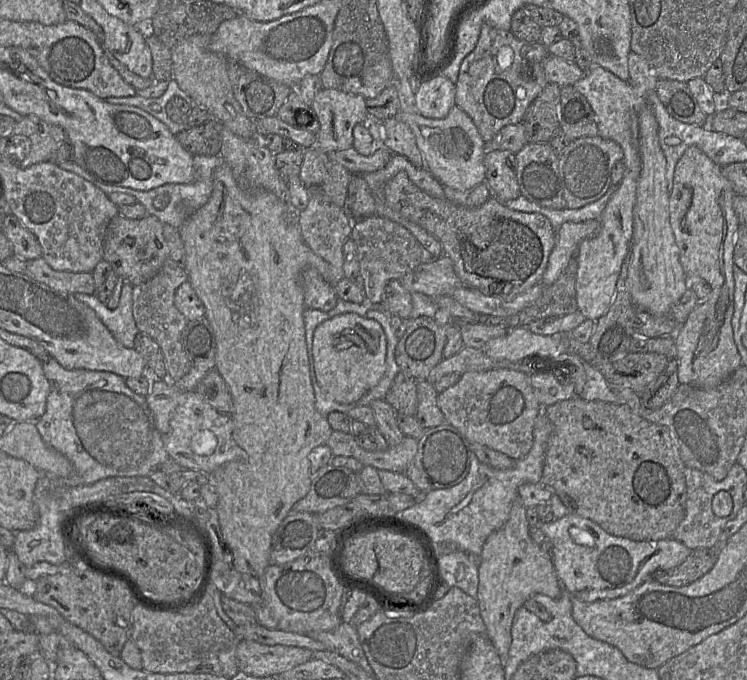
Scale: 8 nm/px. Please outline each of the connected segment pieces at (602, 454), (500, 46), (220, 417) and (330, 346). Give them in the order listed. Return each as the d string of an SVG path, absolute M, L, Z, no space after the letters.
M573 397L569 400L559 401L546 406L543 408L543 413L552 423L553 430L545 453L541 484L551 489L553 493L556 493L570 512L593 521L607 533L617 537L633 541L659 541L673 538L677 527L685 516L686 466L680 457L676 444L670 436L669 430L665 426L644 419L627 405L601 400L588 401L580 397Z
M483 23L475 49L462 61L455 83L455 104L473 121L484 142L505 126L522 123L533 100L548 84L544 60L549 55L540 41L523 43L511 31Z
M182 391L170 420L169 432L163 435L163 443L169 458L183 468L210 474L221 465L241 456L241 448L234 441L232 431L230 415L216 411L196 391Z
M343 313L320 323L313 336L316 379L325 396L341 404L359 400L386 372L387 337L373 319Z

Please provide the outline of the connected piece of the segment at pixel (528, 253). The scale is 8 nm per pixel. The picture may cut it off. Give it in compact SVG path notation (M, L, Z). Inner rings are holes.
M404 172L398 173L385 184L383 197L387 205L403 218L420 226L440 242L443 255L452 260L454 272L462 286L488 296L511 298L542 282L556 236L556 231L547 217L511 210L496 197L491 197L477 208L458 206L447 199L429 196L414 185Z

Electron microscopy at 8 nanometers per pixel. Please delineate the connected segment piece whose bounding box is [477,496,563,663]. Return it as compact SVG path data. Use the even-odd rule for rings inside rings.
M517 496L512 503L507 522L487 537L479 557L477 601L487 637L503 663L508 657L512 624L517 609L537 593L553 599L562 596L563 587L552 560L529 535L526 509L521 498Z

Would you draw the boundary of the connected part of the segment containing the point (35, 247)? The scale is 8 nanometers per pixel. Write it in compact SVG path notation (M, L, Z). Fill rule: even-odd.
M8 213L6 215L2 232L13 246L13 255L25 261L42 256L42 248L37 237L13 214Z

